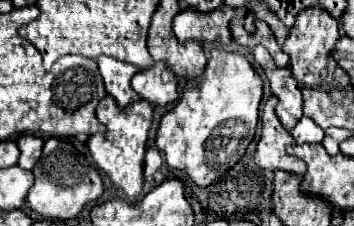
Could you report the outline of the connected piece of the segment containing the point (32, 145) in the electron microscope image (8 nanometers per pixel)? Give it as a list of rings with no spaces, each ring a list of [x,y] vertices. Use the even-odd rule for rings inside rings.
[[[22,134],[18,138],[18,148],[20,148],[20,160],[18,166],[24,170],[32,170],[34,162],[40,158],[42,154],[42,144],[44,138],[42,136],[34,136],[34,134]]]

